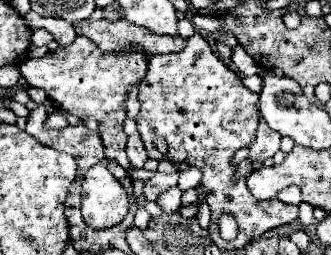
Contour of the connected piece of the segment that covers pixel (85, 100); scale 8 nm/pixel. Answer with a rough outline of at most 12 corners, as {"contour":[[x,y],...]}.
{"contour":[[78,35],[22,75],[64,111],[100,123],[106,159],[130,169],[126,97],[148,55]]}

